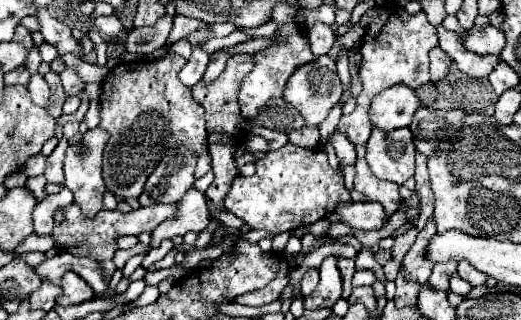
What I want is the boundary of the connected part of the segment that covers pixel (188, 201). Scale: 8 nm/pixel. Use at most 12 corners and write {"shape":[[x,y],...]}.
{"shape":[[194,188],[178,202],[178,216],[152,232],[162,240],[202,232],[208,226],[206,196]]}

